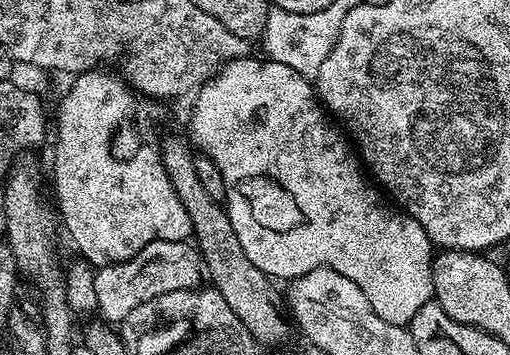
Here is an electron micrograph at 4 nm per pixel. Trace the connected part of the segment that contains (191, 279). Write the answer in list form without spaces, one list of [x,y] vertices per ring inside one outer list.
[[[155,240],[142,250],[138,250],[138,254],[134,254],[134,258],[130,258],[126,262],[111,264],[97,271],[94,278],[94,294],[98,294],[96,306],[99,315],[105,316],[101,316],[105,321],[123,322],[130,314],[130,310],[138,310],[138,306],[142,306],[142,302],[156,300],[162,294],[170,294],[174,290],[201,287],[204,275],[204,265],[200,259],[200,253],[191,243],[182,240]]]

